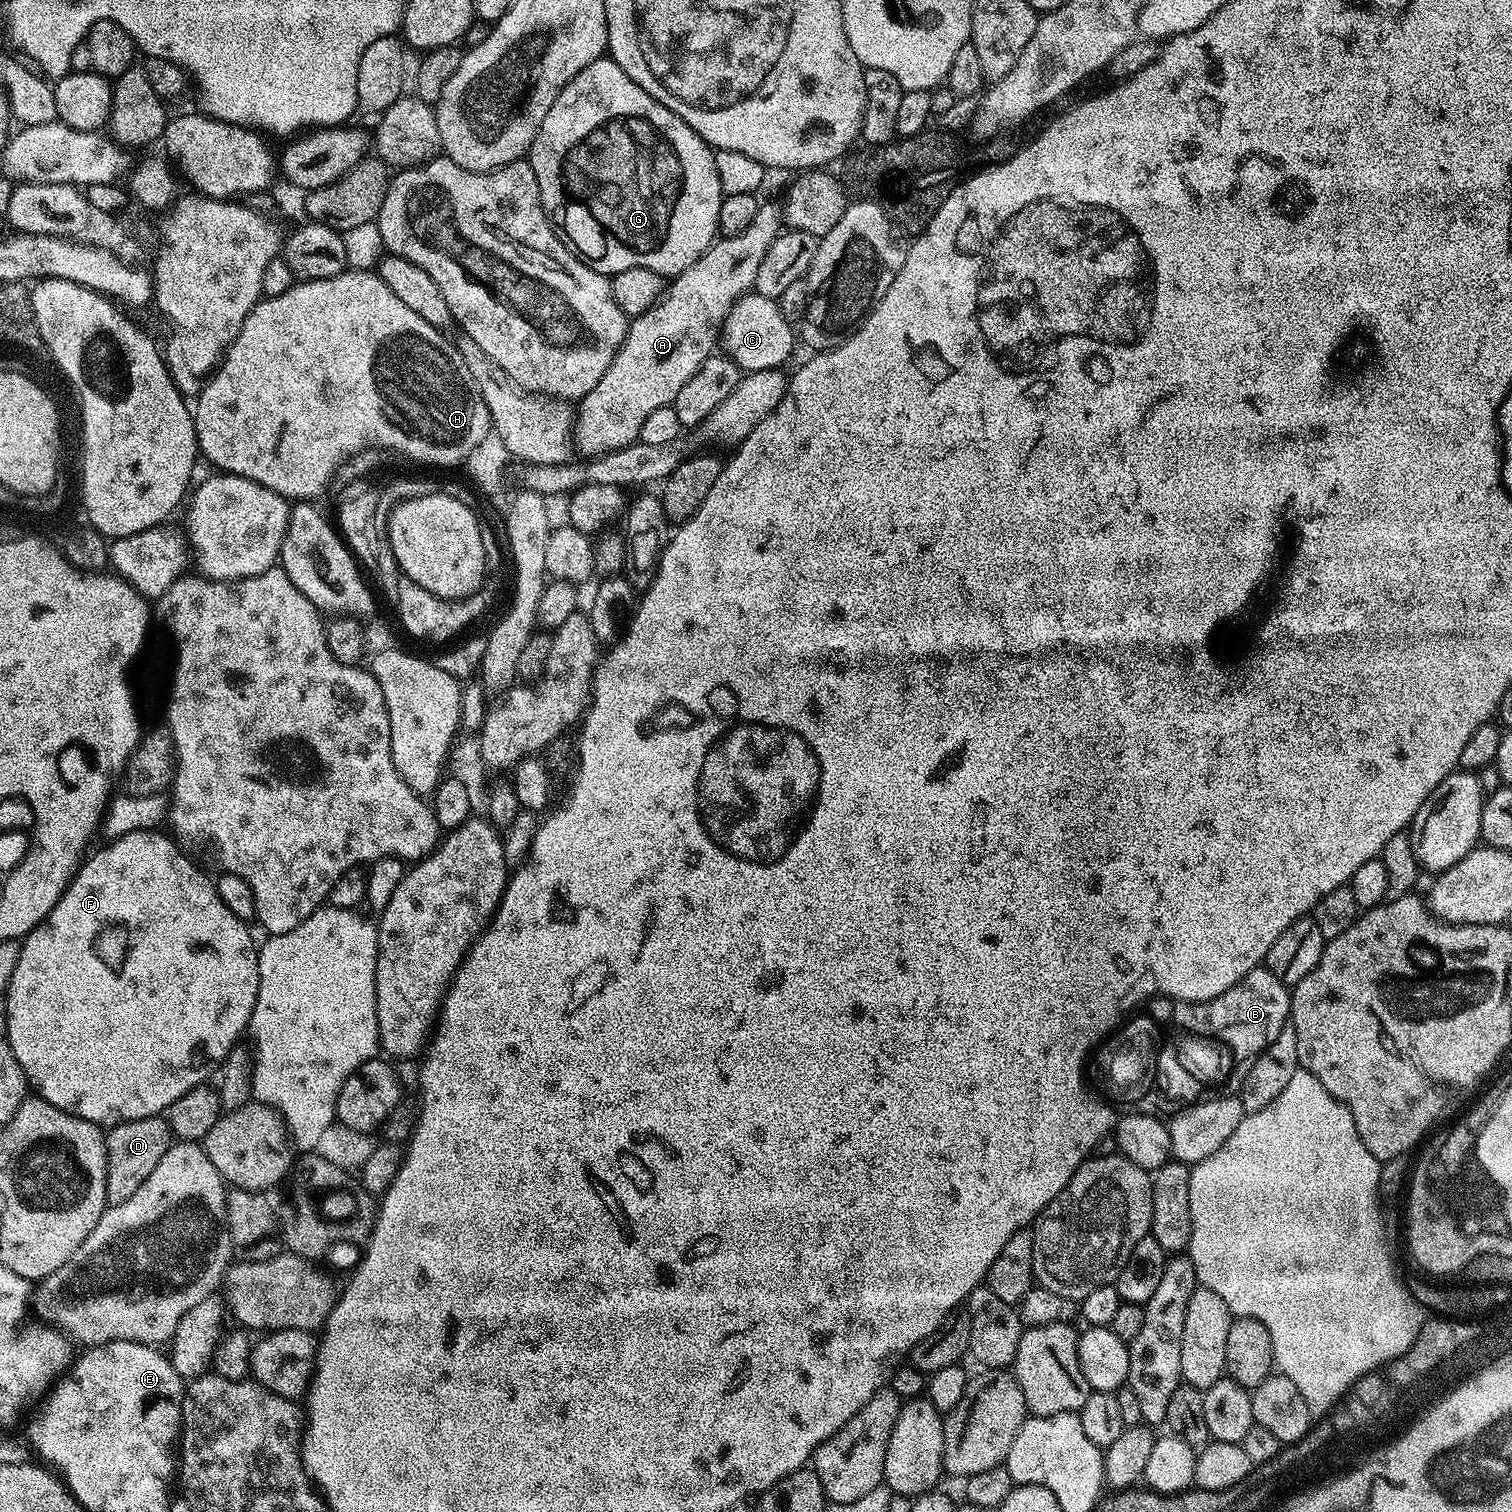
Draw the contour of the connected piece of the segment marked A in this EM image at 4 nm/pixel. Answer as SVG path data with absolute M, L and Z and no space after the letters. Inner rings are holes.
M761 203L754 222L750 222L742 234L724 236L713 242L692 265L674 277L667 285L666 294L654 307L629 323L614 362L610 362L606 374L602 374L598 386L594 386L594 390L590 390L590 394L579 401L578 413L574 418L574 444L579 451L581 448L589 454L603 454L639 441L642 422L646 422L646 417L654 414L654 410L671 406L674 398L678 398L678 390L682 390L682 386L694 378L698 366L702 366L702 362L706 362L706 358L717 351L725 318L741 296L753 291L758 266L781 231L781 205Z

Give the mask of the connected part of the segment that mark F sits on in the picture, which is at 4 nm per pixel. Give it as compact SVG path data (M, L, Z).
M160 830L126 834L125 836L118 837L117 840L105 843L105 848L98 849L92 857L89 855L81 863L80 867L77 868L76 875L68 883L68 888L54 906L54 910L50 910L50 914L44 919L44 922L38 925L33 932L29 932L27 936L23 937L18 967L14 969L14 978L10 978L10 986L6 993L8 1001L8 1030L6 1039L8 1045L12 1047L14 1058L18 1058L18 1066L22 1066L25 1081L30 1085L31 1091L38 1094L46 1102L50 1102L54 1106L58 1106L78 1118L88 1120L91 1124L111 1126L121 1124L127 1120L137 1120L138 1118L159 1116L167 1113L170 1105L178 1102L178 1098L182 1098L182 1094L186 1094L186 1090L194 1090L198 1085L205 1083L209 1079L207 1076L211 1072L213 1075L220 1065L224 1063L225 1058L230 1055L233 1048L237 1047L239 1040L236 1039L242 1034L245 1035L248 1019L252 1016L254 1002L258 998L258 958L260 957L260 953L257 941L252 941L252 932L248 929L251 927L245 921L234 918L234 914L230 914L230 909L226 907L226 902L222 902L222 898L218 898L218 890L216 889L213 877L211 875L208 877L203 872L205 869L191 855L186 854L185 849L171 835L168 836L163 836Z

